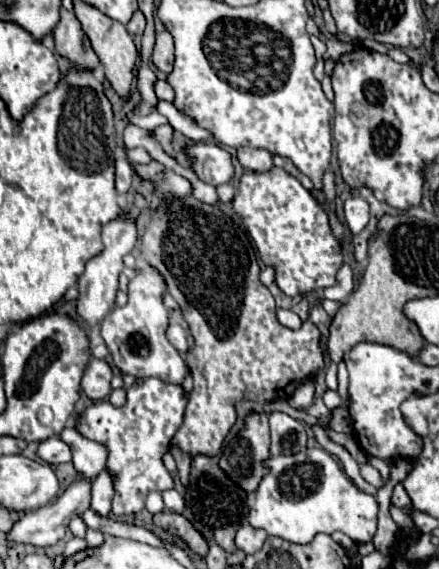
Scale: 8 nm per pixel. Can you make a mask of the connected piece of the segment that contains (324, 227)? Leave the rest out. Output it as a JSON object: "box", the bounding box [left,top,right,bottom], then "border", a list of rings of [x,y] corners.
{"box":[233,166,345,298],"border":[[[277,166],[261,174],[247,170],[233,198],[233,210],[243,220],[263,264],[275,270],[283,294],[293,298],[337,284],[337,272],[345,262],[343,246],[331,230],[327,210],[295,176]]]}

